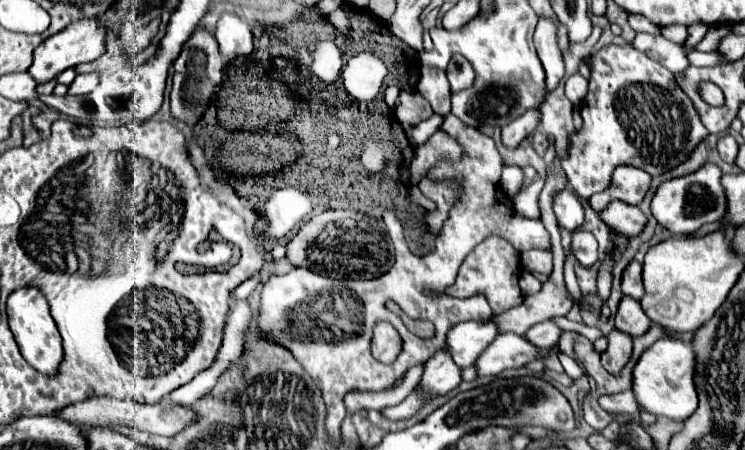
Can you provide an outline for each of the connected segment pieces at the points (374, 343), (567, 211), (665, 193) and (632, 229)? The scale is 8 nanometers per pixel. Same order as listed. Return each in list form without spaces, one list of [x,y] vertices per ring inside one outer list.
[[[385,320],[375,324],[375,334],[371,340],[371,352],[379,362],[391,364],[397,358],[397,354],[401,352],[401,346],[403,346],[403,340],[401,340],[401,336],[393,324],[389,324]]]
[[[561,190],[553,196],[553,212],[559,220],[559,226],[567,228],[569,232],[577,230],[583,224],[583,206],[569,190]]]
[[[705,164],[689,176],[663,182],[651,200],[651,212],[655,220],[673,234],[691,234],[697,232],[707,222],[717,222],[725,212],[725,194],[719,182],[721,174],[723,172],[719,166]]]
[[[611,202],[605,210],[599,212],[599,218],[611,230],[621,230],[621,234],[625,234],[627,238],[641,234],[647,222],[647,216],[637,206],[625,202]]]

